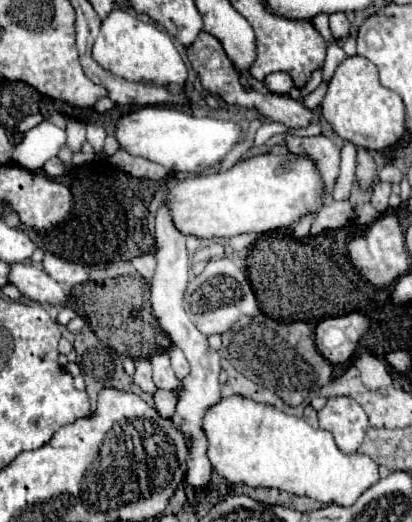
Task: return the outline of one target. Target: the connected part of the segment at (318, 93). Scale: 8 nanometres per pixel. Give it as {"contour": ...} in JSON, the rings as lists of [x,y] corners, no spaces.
{"contour":[[[324,82],[324,84],[320,84],[310,96],[306,96],[304,98],[304,106],[306,108],[316,108],[320,102],[322,102],[322,98],[324,98],[324,94],[326,94],[326,88],[328,88],[328,84]]]}

